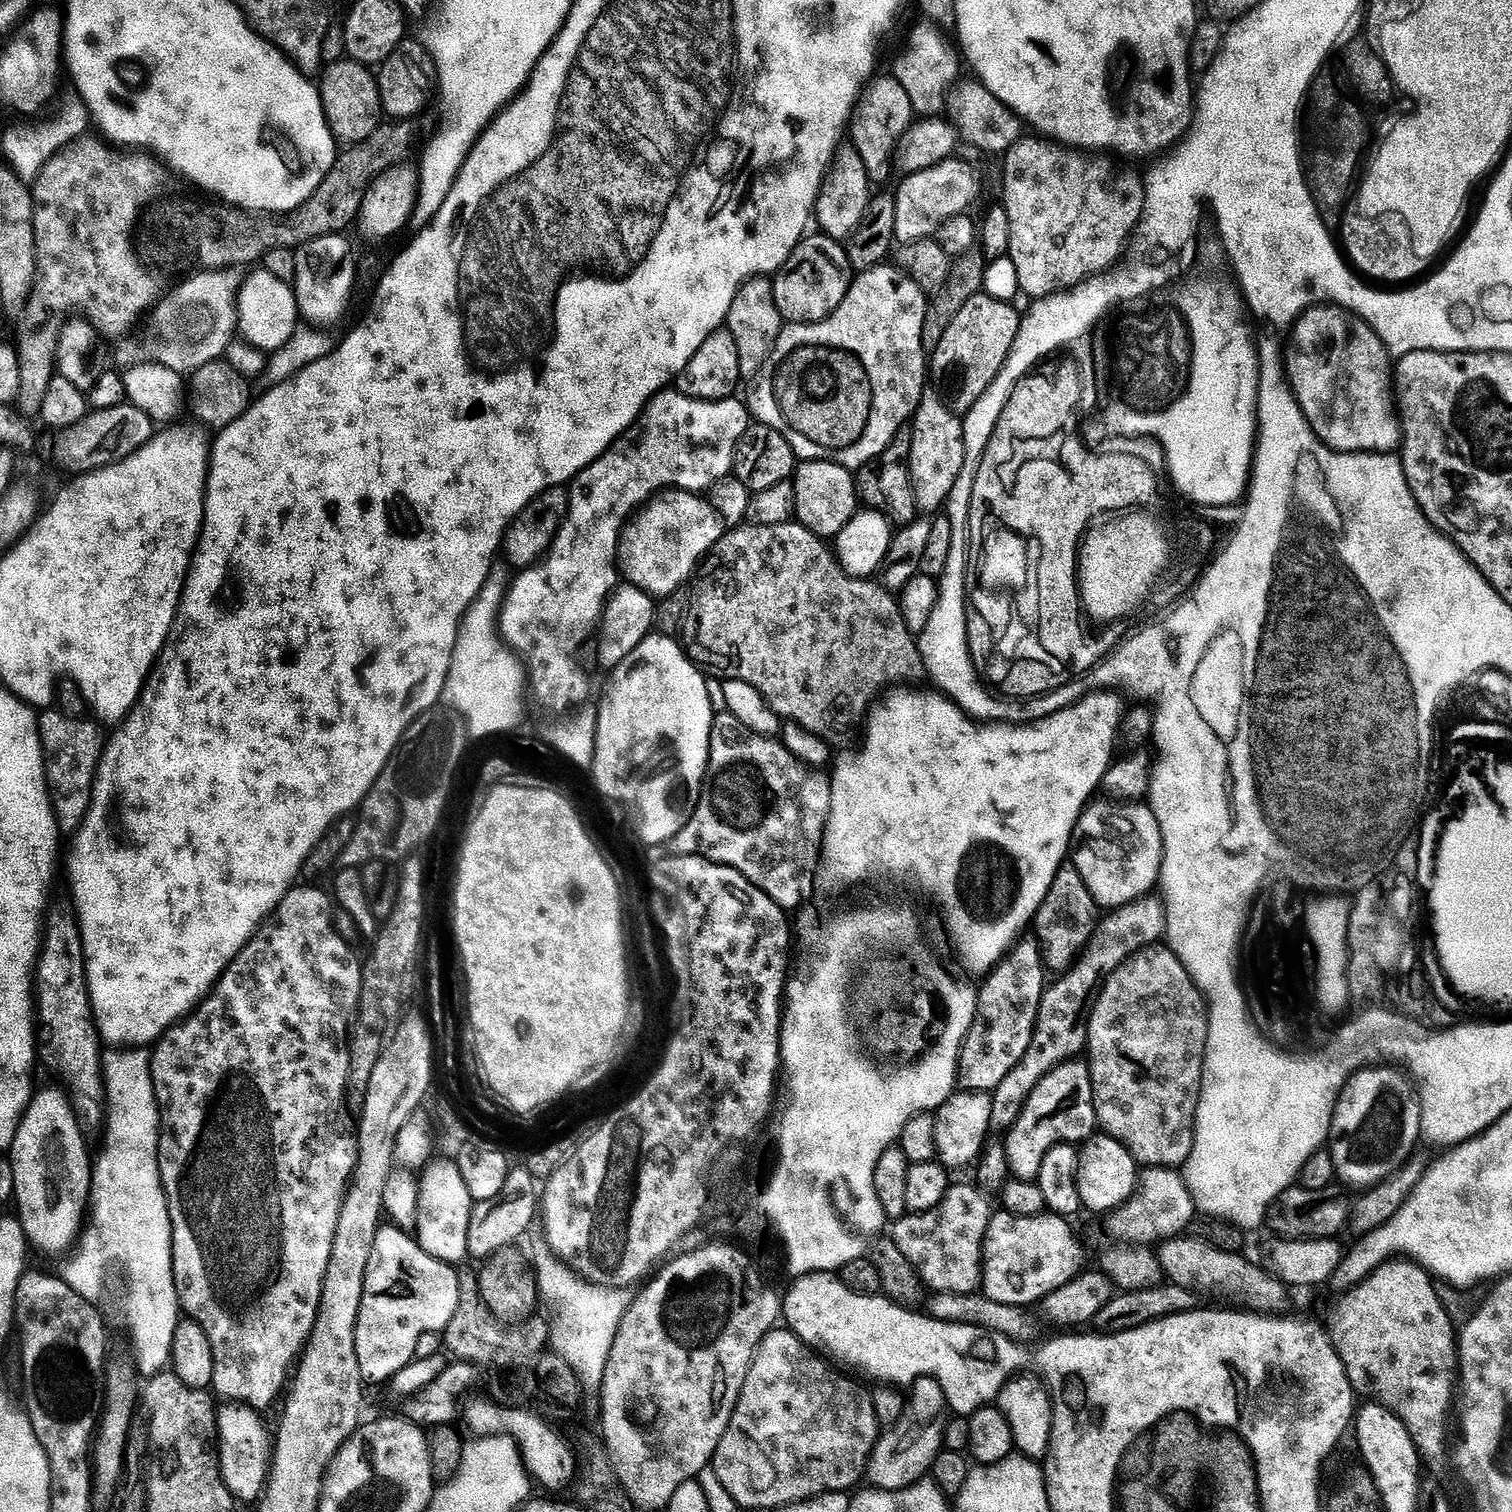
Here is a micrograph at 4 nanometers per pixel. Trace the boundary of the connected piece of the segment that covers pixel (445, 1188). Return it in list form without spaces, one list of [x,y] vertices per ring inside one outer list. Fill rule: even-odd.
[[[436,1158],[425,1163],[422,1171],[424,1173],[418,1176],[419,1188],[417,1190],[414,1238],[419,1242],[420,1248],[426,1250],[426,1254],[430,1254],[436,1260],[441,1260],[443,1264],[463,1265],[469,1259],[468,1230],[470,1228],[470,1218],[474,1211],[474,1201],[470,1190],[466,1190],[466,1182],[462,1182],[460,1165],[455,1159],[439,1160],[439,1158]]]

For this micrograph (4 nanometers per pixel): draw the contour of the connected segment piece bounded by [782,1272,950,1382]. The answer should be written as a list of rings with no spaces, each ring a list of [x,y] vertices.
[[[810,1272],[797,1277],[792,1283],[794,1283],[792,1288],[782,1300],[782,1318],[788,1330],[795,1333],[813,1351],[835,1363],[861,1368],[866,1375],[873,1376],[876,1382],[887,1382],[894,1376],[913,1376],[919,1379],[924,1376],[924,1368],[912,1368],[912,1360],[916,1360],[916,1356],[924,1356],[926,1350],[927,1356],[940,1356],[944,1348],[950,1348],[948,1342],[942,1338],[942,1330],[939,1327],[927,1328],[920,1321],[919,1311],[912,1310],[907,1314],[901,1314],[902,1309],[883,1294],[879,1296],[854,1294],[835,1273]]]

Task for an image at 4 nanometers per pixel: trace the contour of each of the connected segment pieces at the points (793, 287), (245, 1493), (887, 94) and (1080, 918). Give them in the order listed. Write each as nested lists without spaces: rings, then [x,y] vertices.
[[[805,235],[779,272],[771,277],[774,302],[780,311],[781,321],[790,324],[816,324],[826,319],[831,312],[838,310],[854,279],[847,247],[829,236],[812,235]]]
[[[235,1402],[221,1403],[216,1414],[220,1473],[237,1501],[258,1501],[270,1476],[268,1458],[270,1456],[271,1459],[274,1448],[271,1443],[268,1444],[268,1430],[260,1421],[260,1416],[261,1413],[257,1409]]]
[[[895,75],[879,76],[863,85],[850,121],[850,143],[858,150],[862,162],[872,174],[887,166],[893,148],[901,143],[905,133],[914,124],[910,94],[906,94]]]
[[[1065,862],[1056,872],[1054,882],[1036,912],[1034,921],[1035,939],[1038,941],[1045,965],[1056,974],[1063,973],[1088,946],[1098,923],[1098,905],[1082,882],[1075,863]]]

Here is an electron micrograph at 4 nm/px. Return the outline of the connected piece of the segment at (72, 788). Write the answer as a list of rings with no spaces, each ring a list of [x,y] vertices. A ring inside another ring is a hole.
[[[41,711],[38,716],[40,741],[44,751],[44,769],[48,779],[48,790],[52,793],[52,802],[56,810],[56,821],[60,823],[60,831],[72,834],[80,827],[88,813],[88,806],[92,801],[92,783],[106,740],[103,735],[100,737],[101,725],[95,719],[83,720],[82,717],[71,716],[68,712],[52,711]]]

